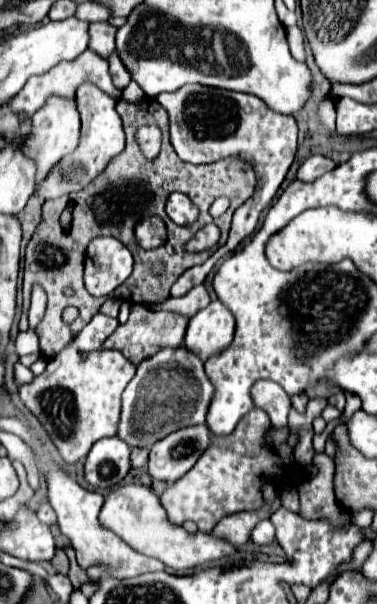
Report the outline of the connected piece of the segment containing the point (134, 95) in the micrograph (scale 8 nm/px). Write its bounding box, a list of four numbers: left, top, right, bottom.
[121,82,145,104]

